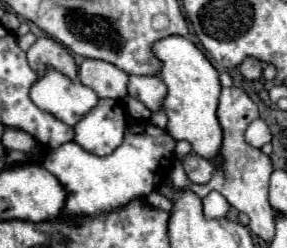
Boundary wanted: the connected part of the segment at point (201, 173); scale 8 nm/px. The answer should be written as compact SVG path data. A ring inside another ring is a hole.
M193 152L187 154L187 156L183 156L181 158L181 164L183 164L183 170L189 176L189 180L195 182L195 184L209 182L211 180L211 174L215 170L215 166L209 160L205 160L205 158L201 158L201 156L193 154Z

